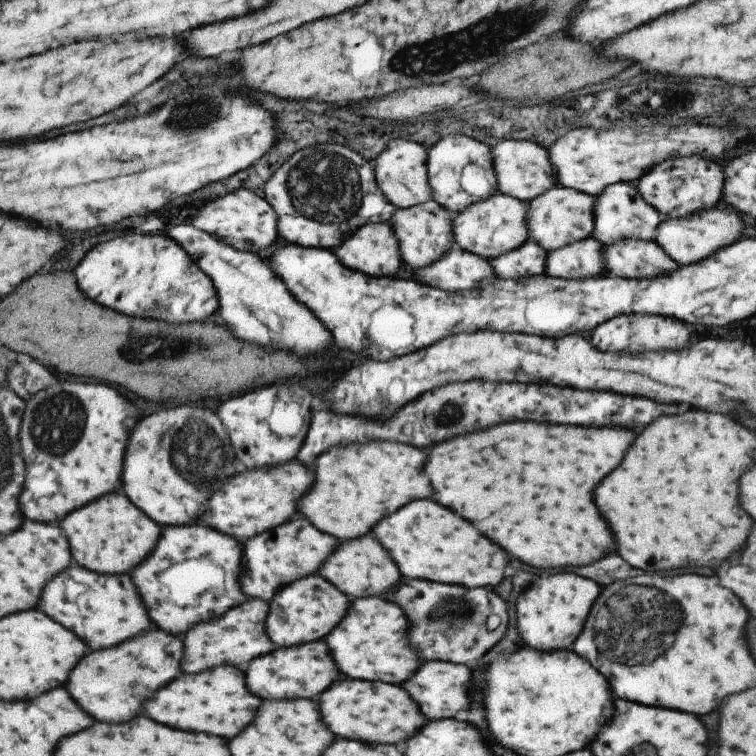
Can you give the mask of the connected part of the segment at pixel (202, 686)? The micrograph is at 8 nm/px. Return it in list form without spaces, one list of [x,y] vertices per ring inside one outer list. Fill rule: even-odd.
[[[220,666],[206,670],[202,674],[182,674],[166,688],[158,690],[146,704],[146,716],[168,724],[172,728],[180,728],[186,732],[206,732],[216,734],[222,738],[234,738],[238,732],[242,732],[254,718],[256,710],[260,706],[258,696],[250,696],[244,672],[236,666]]]

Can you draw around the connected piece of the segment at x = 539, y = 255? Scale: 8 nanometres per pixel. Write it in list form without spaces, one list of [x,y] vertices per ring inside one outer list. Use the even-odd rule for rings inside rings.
[[[528,240],[517,249],[491,259],[498,279],[520,280],[544,275],[547,250],[538,243]]]

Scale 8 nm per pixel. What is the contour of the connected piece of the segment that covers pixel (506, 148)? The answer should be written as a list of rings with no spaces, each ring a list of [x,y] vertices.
[[[506,139],[491,148],[493,169],[495,170],[498,190],[525,203],[544,194],[553,186],[558,186],[549,150],[531,141],[515,141]]]

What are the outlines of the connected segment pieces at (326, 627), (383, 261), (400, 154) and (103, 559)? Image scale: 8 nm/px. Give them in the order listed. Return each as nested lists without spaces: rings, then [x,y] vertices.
[[[318,573],[282,587],[269,604],[265,631],[277,647],[291,647],[324,639],[346,616],[352,599]]]
[[[390,220],[360,227],[338,247],[336,256],[348,268],[360,270],[370,276],[394,276],[400,270],[400,266],[404,264],[399,251],[399,240]]]
[[[397,139],[391,140],[386,149],[372,161],[379,189],[397,209],[407,209],[433,200],[427,173],[428,153],[429,150],[420,143]]]
[[[108,494],[68,514],[60,521],[68,536],[72,558],[98,574],[126,574],[152,554],[160,538],[160,526],[140,512],[124,494]]]

